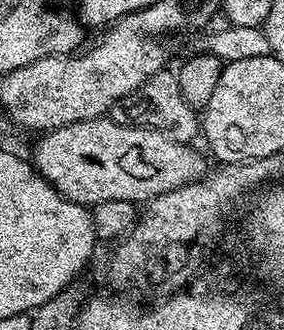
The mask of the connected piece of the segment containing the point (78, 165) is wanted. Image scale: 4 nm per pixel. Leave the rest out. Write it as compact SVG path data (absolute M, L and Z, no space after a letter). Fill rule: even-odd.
M105 115L103 117L95 117L94 119L86 119L85 121L75 121L69 125L63 125L57 129L47 130L43 134L44 137L36 145L36 150L33 151L32 157L30 156L31 164L34 166L36 172L40 173L48 180L53 187L58 190L60 194L66 199L70 199L74 203L91 207L98 203L106 203L106 199L122 199L123 201L130 201L133 203L147 203L153 201L158 195L166 195L166 191L174 191L178 187L182 187L186 183L196 181L199 177L203 177L206 172L204 166L204 157L198 150L192 149L191 144L183 145L178 143L174 138L169 137L167 133L160 133L157 129L145 129L142 125L134 125L131 123L123 123L119 125L116 121L111 121L111 116Z

